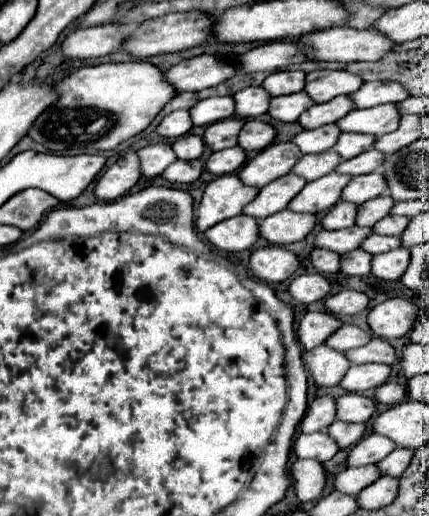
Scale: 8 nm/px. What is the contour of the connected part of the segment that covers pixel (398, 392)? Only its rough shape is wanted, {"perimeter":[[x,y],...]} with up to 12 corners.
{"perimeter":[[398,382],[376,388],[376,400],[394,406],[406,398]]}

